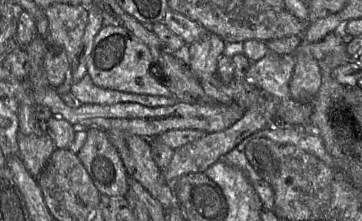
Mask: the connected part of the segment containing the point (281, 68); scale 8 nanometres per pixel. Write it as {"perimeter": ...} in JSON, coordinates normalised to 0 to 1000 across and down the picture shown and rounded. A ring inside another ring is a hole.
{"perimeter":[[[743,231],[724,267],[702,276],[677,344],[727,425],[760,434],[773,466],[801,439],[801,367],[815,303],[809,249]]]}

